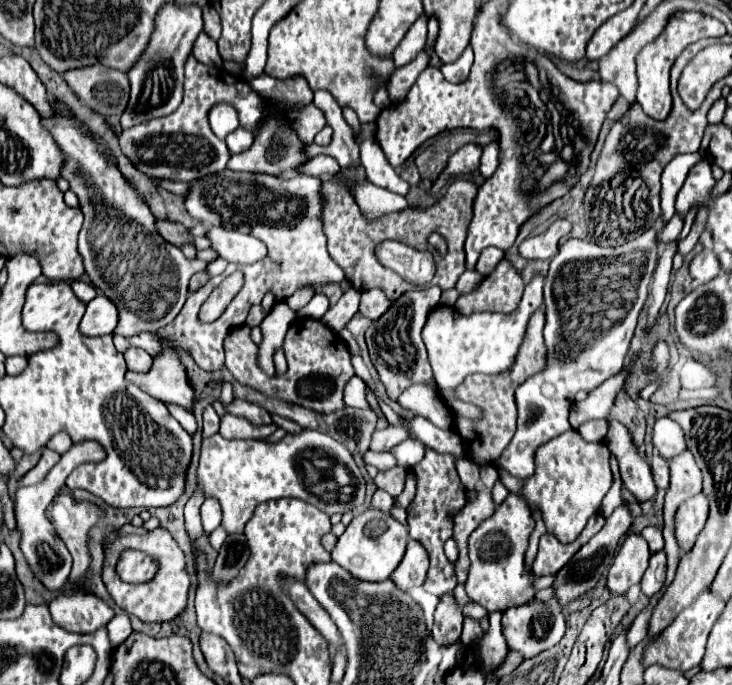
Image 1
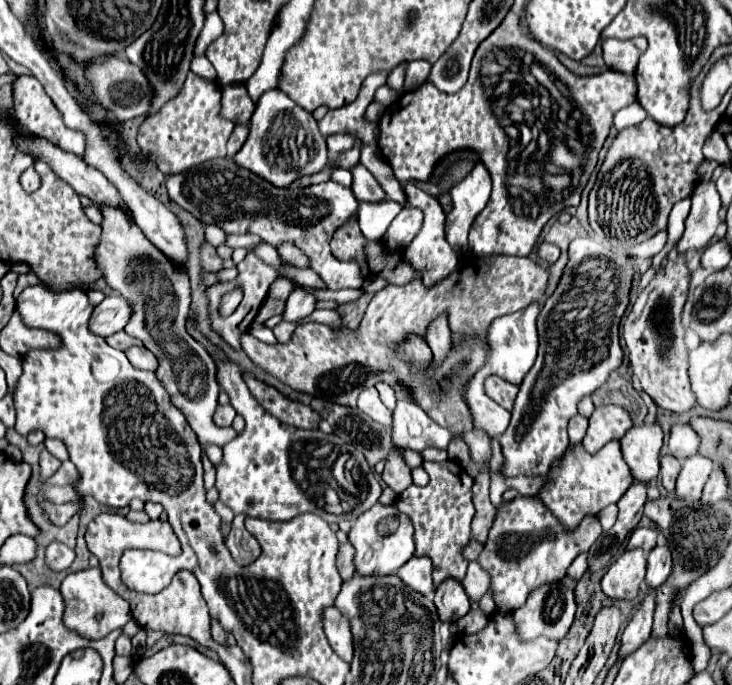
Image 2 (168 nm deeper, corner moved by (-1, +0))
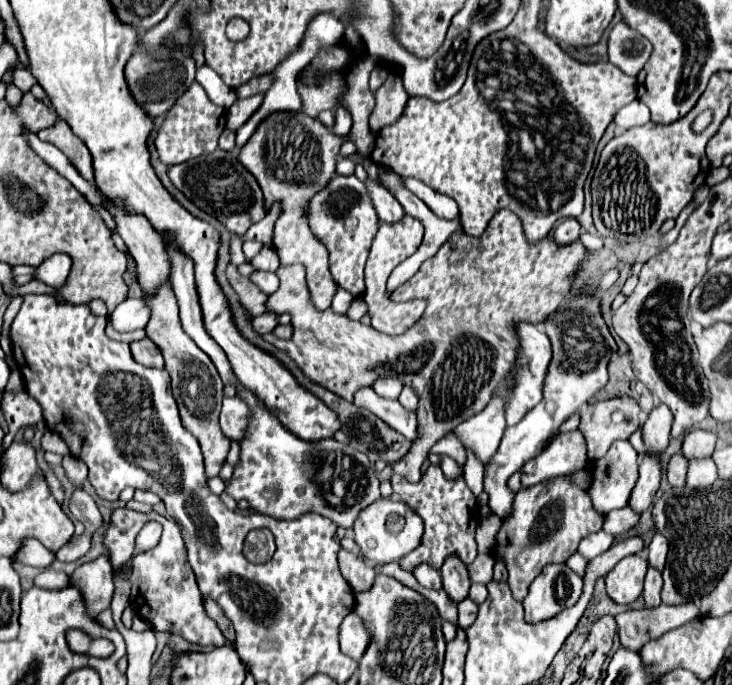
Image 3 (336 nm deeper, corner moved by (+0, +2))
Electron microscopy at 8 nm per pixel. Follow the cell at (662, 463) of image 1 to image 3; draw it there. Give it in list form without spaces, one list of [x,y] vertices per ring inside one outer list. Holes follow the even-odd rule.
[[[674,454],[668,462],[668,482],[674,488],[684,488],[686,484],[686,472],[688,472],[688,460],[682,454]]]

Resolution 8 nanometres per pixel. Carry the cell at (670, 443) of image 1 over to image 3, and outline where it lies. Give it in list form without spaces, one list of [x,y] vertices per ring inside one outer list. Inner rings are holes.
[[[690,430],[684,436],[684,444],[682,444],[682,454],[688,460],[694,458],[708,458],[712,456],[716,446],[716,434],[706,432],[706,430]]]

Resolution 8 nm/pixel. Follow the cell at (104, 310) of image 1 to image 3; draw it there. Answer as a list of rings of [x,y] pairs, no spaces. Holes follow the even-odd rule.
[[[128,298],[120,306],[116,306],[116,310],[110,314],[110,318],[118,332],[138,330],[138,328],[144,328],[150,320],[150,306],[144,300]]]

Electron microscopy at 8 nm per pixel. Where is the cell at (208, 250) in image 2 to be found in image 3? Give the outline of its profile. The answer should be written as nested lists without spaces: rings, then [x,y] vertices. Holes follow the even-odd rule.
[[[234,264],[228,266],[226,274],[228,274],[228,280],[230,280],[232,288],[236,290],[236,294],[238,294],[240,300],[242,300],[242,304],[248,308],[248,312],[250,312],[252,316],[260,316],[260,314],[270,312],[270,310],[266,308],[268,294],[264,294],[264,292],[262,292],[256,284],[252,284],[248,278],[242,278],[242,276],[238,274],[238,270],[236,270]]]

